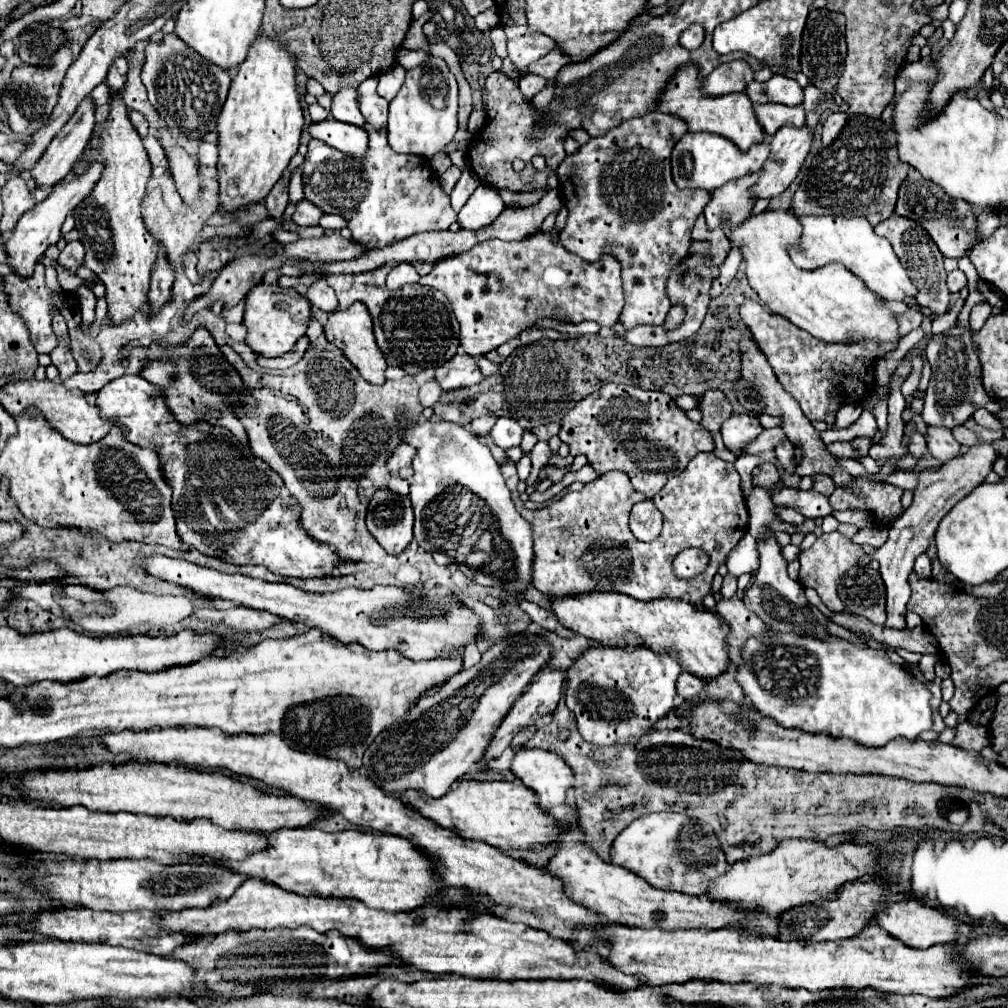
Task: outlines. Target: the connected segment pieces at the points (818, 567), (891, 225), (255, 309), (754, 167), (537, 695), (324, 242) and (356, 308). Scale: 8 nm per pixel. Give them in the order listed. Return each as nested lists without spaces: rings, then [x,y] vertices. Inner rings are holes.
[[[838,531],[822,533],[822,535],[816,539],[816,543],[814,543],[810,549],[804,549],[804,551],[800,553],[800,557],[798,557],[798,561],[800,561],[800,583],[802,583],[804,587],[816,589],[816,593],[818,593],[820,599],[822,599],[822,603],[824,603],[830,611],[842,611],[842,609],[844,609],[844,603],[842,603],[840,597],[838,597],[838,581],[840,581],[840,577],[842,577],[848,569],[860,565],[860,559],[862,559],[862,557],[866,557],[864,549],[862,549],[860,545],[852,543],[852,539],[844,537],[844,535],[838,533]]]
[[[898,215],[888,217],[886,221],[878,223],[874,229],[876,229],[876,235],[882,235],[892,243],[894,253],[898,255],[900,263],[906,267],[912,281],[916,281],[918,303],[922,307],[928,307],[934,315],[942,317],[948,311],[948,293],[950,291],[946,287],[946,269],[942,267],[942,255],[938,253],[936,243],[928,237],[928,233],[920,225],[916,225],[916,221],[906,219],[906,217],[898,217]]]
[[[258,283],[246,295],[246,309],[244,309],[244,325],[248,329],[246,345],[264,357],[284,355],[294,347],[298,337],[306,333],[310,321],[310,301],[296,293],[294,289],[282,289],[278,285]]]
[[[688,131],[672,149],[672,177],[674,177],[674,183],[678,189],[688,187],[688,189],[714,191],[728,181],[736,181],[736,179],[742,179],[746,175],[760,171],[766,157],[768,157],[768,143],[760,143],[760,145],[752,147],[748,153],[742,153],[742,151],[736,151],[736,145],[732,145],[732,141],[728,141],[720,135]]]
[[[544,667],[544,669],[538,673],[538,679],[528,687],[528,691],[524,693],[524,697],[520,697],[520,701],[516,701],[516,705],[508,711],[508,717],[502,721],[500,729],[496,731],[496,737],[492,739],[492,745],[488,747],[488,753],[484,755],[484,761],[494,759],[494,757],[500,757],[502,751],[510,745],[512,737],[514,737],[518,731],[528,729],[528,727],[534,727],[534,725],[536,725],[536,719],[554,713],[554,709],[558,707],[558,701],[560,701],[560,697],[562,697],[564,675],[566,675],[564,671],[560,671],[560,669],[550,669],[550,667]]]
[[[332,233],[320,239],[298,239],[296,243],[284,245],[284,251],[290,257],[304,257],[308,261],[350,261],[350,259],[362,257],[368,251],[368,247],[356,239],[344,239],[340,233]]]
[[[354,303],[348,309],[336,309],[332,313],[328,313],[328,319],[324,323],[324,335],[328,341],[332,341],[338,349],[344,351],[344,355],[350,359],[352,365],[356,365],[356,369],[360,371],[360,375],[364,375],[370,383],[380,385],[384,383],[384,369],[386,369],[386,361],[380,353],[380,349],[376,349],[376,341],[372,337],[372,319],[368,309],[362,303]]]

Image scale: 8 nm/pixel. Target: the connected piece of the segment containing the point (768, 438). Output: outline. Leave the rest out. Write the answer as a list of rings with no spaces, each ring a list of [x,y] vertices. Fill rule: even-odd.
[[[772,427],[772,429],[764,429],[756,441],[750,441],[748,443],[748,449],[744,449],[744,453],[750,453],[750,455],[758,455],[758,453],[764,453],[764,451],[770,451],[770,449],[776,449],[778,443],[782,443],[782,439],[786,437],[784,429],[782,427]]]

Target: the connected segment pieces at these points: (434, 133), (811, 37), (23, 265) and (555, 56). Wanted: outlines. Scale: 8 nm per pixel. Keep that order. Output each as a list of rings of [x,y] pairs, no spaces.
[[[430,57],[426,65],[406,71],[398,95],[390,101],[388,143],[396,153],[412,153],[430,159],[450,143],[458,131],[458,85],[444,59]]]
[[[812,9],[802,35],[802,73],[812,85],[826,93],[834,93],[838,79],[844,71],[846,41],[844,41],[844,15],[832,13],[828,9]]]
[[[94,161],[88,165],[88,169],[84,173],[76,173],[76,171],[70,171],[68,177],[64,177],[60,183],[56,183],[52,187],[52,191],[48,193],[48,197],[40,203],[36,203],[30,211],[26,211],[20,221],[16,223],[14,227],[14,235],[6,241],[6,251],[10,255],[10,265],[14,267],[14,271],[22,277],[30,277],[32,271],[34,271],[34,265],[38,263],[38,257],[46,251],[48,245],[54,245],[58,243],[60,239],[60,227],[66,219],[66,215],[80,203],[88,197],[88,193],[94,189],[94,185],[98,183],[100,175],[104,171],[104,165]]]
[[[552,51],[552,53],[548,53],[546,57],[542,57],[540,61],[536,61],[536,65],[532,65],[532,69],[528,69],[528,71],[534,73],[534,75],[544,77],[544,79],[548,79],[548,81],[554,81],[556,75],[558,75],[558,71],[560,71],[564,65],[568,65],[568,63],[570,63],[570,57],[568,57],[566,53],[562,53],[562,51]]]

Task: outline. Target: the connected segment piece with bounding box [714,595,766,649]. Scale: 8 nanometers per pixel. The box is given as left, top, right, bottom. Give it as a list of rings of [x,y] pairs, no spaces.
[[[736,595],[732,599],[718,599],[714,611],[730,625],[732,633],[728,637],[728,643],[736,649],[742,649],[748,637],[766,635],[766,625],[760,621],[760,617],[748,611],[746,605]]]

